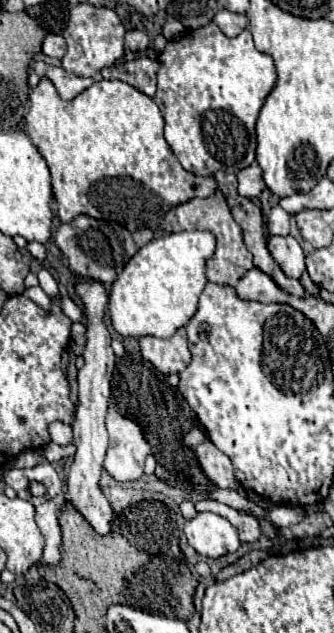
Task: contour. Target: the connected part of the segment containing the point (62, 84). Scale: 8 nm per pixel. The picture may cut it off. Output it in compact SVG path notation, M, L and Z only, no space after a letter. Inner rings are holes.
M43 61L35 63L35 71L37 71L39 77L49 77L53 81L53 85L57 87L57 93L63 99L73 99L83 89L87 89L95 83L93 77L79 77L79 75L67 73L63 67L55 67L55 65L49 65L49 63L43 63Z

